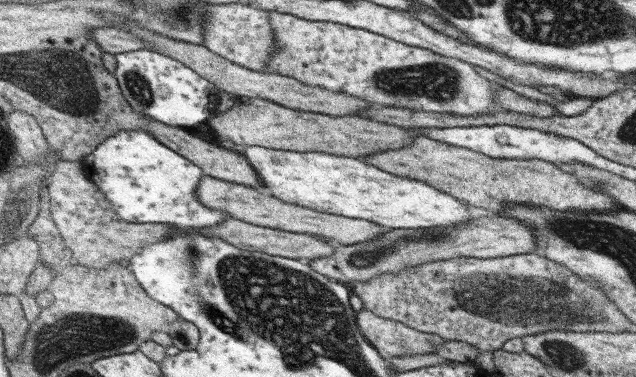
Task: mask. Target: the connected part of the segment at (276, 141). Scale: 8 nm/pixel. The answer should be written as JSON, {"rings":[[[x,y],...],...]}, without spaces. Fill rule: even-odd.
{"rings":[[[237,97],[235,105],[209,119],[209,127],[219,139],[227,139],[231,143],[243,145],[259,145],[267,149],[281,149],[281,151],[325,151],[331,155],[345,155],[363,159],[375,153],[395,151],[401,145],[409,147],[415,137],[425,137],[421,129],[405,129],[395,125],[377,123],[377,119],[363,119],[359,115],[345,115],[345,117],[329,117],[323,113],[287,109],[267,99],[251,99],[251,97]]]}

